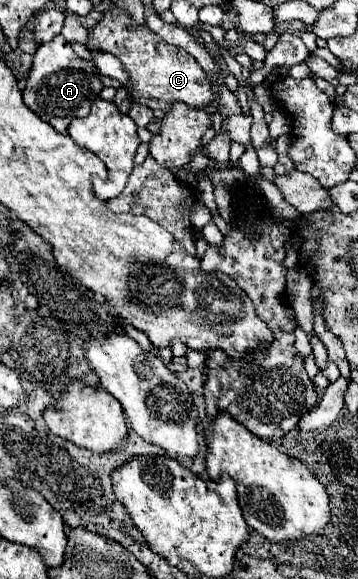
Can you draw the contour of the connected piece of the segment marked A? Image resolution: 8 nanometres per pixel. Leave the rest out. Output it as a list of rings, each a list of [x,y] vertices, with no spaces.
[[[56,34],[50,42],[38,46],[34,54],[34,64],[24,90],[24,104],[44,122],[48,122],[56,132],[64,134],[74,118],[86,116],[90,112],[90,106],[100,98],[102,88],[104,84],[94,62],[80,58],[62,38],[62,34]]]

